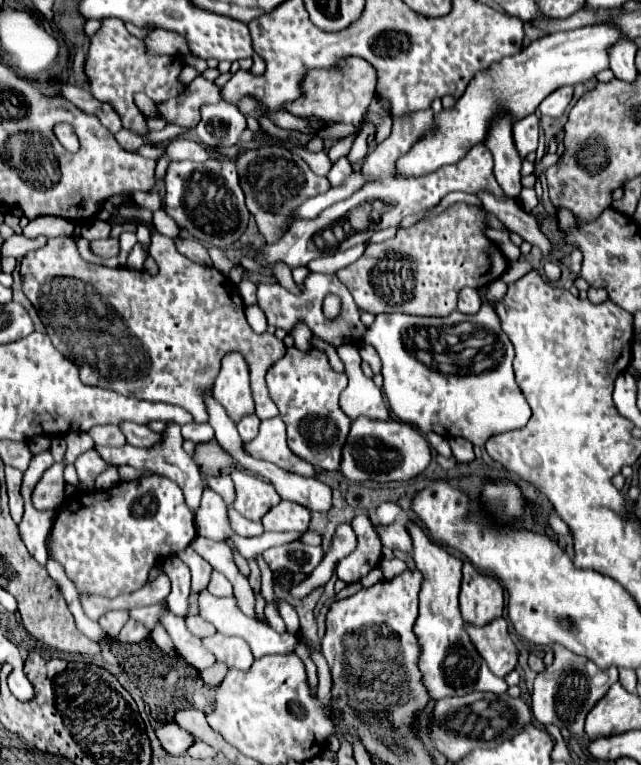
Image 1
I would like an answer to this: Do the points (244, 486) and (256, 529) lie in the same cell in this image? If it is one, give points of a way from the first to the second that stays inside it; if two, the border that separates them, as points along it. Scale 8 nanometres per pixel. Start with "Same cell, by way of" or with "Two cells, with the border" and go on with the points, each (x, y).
Two cells, with the border (230, 508), (233, 508), (235, 511), (238, 511), (241, 515), (243, 515), (243, 517), (246, 517), (251, 521), (260, 522)

